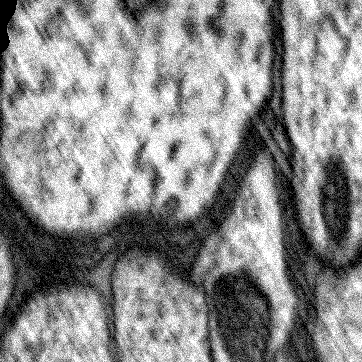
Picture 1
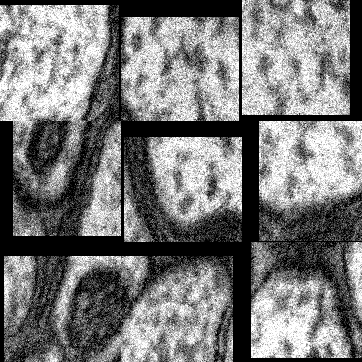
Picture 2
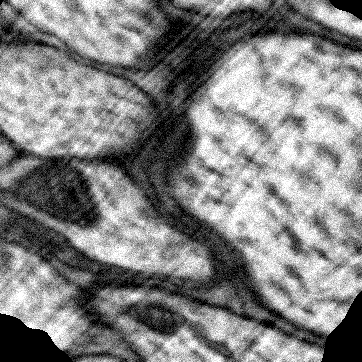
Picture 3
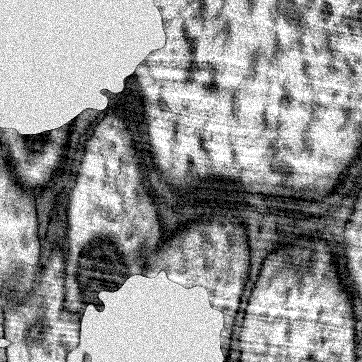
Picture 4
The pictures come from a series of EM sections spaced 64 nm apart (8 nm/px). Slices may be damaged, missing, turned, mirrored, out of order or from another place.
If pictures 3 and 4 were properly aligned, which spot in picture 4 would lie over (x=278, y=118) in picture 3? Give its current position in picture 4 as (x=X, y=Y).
(x=281, y=121)

